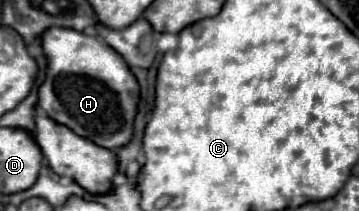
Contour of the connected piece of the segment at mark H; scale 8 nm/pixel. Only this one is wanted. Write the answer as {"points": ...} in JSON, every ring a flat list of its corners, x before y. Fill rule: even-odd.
{"points":[[51,27,43,33,43,51,49,61,49,75,39,87,39,107,57,123,69,127,85,139,95,141,101,147,125,147,133,137,133,121,139,105,139,83,129,65,125,65,125,61,121,61,121,57,113,53,113,47,105,45,99,37,63,27]]}

